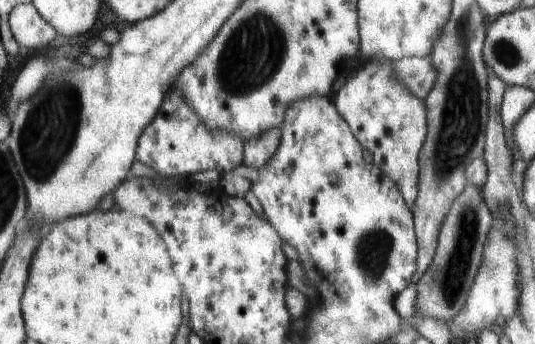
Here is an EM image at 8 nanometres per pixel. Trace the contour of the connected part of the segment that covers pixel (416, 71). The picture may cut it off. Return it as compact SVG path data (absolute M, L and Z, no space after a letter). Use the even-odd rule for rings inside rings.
M404 57L394 61L395 76L411 90L414 96L425 100L436 78L436 69L430 57Z

